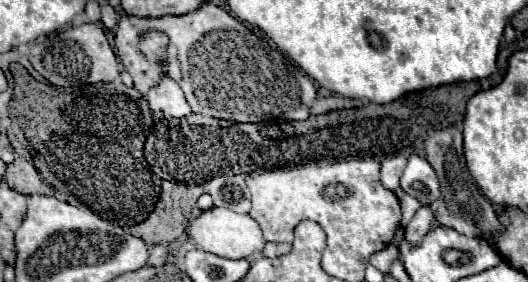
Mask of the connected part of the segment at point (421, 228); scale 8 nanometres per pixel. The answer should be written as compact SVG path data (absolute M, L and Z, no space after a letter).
M420 207L416 211L416 215L412 217L412 221L408 223L408 227L404 229L404 239L408 239L412 245L420 243L420 239L432 229L432 225L430 225L432 219L434 219L434 215L432 215L430 207Z

